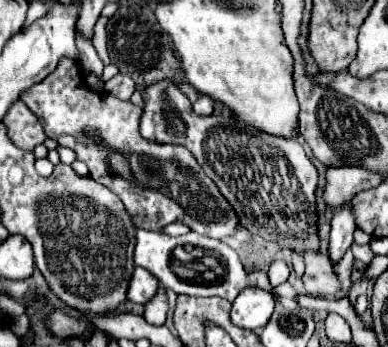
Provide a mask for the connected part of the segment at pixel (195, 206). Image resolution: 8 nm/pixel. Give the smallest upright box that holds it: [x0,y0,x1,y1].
[19,59,239,239]

